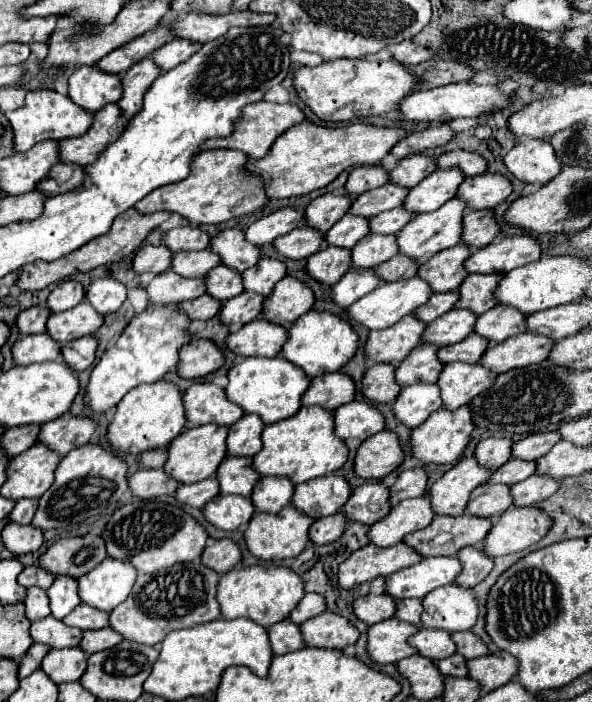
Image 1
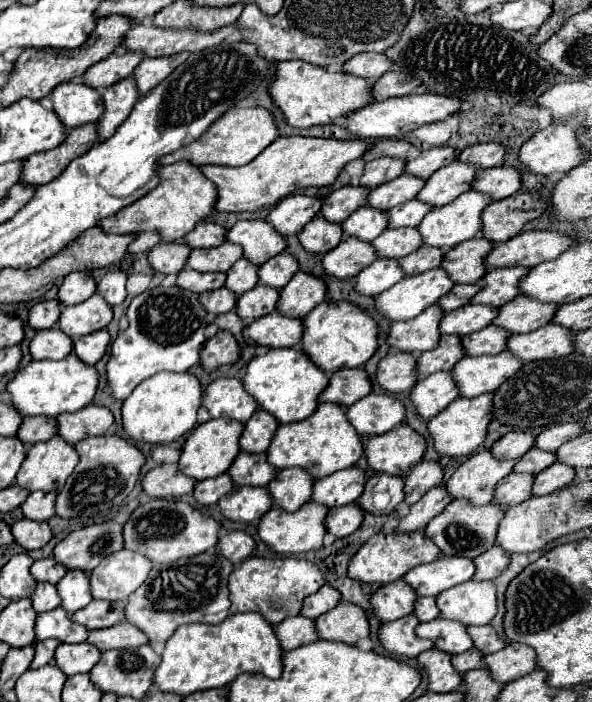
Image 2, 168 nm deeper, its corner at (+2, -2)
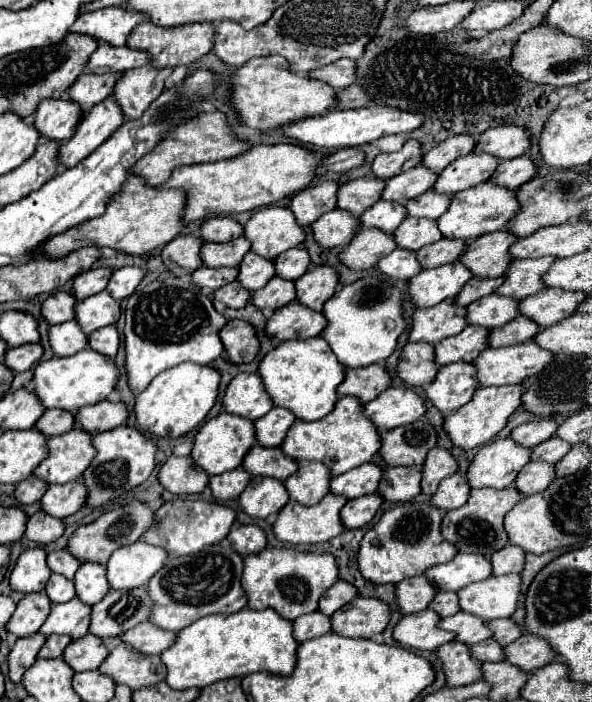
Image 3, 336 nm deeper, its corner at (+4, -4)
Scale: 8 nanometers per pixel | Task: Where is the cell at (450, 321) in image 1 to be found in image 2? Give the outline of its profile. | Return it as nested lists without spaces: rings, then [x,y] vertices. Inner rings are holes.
[[[468,303],[460,309],[454,309],[452,313],[446,313],[440,323],[440,331],[444,335],[470,335],[474,331],[488,327],[496,315],[498,315],[496,307]]]

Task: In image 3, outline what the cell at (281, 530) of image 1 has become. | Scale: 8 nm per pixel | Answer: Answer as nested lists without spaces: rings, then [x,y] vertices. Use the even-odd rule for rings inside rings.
[[[326,495],[320,503],[312,505],[312,507],[306,507],[306,505],[300,505],[300,503],[294,503],[294,501],[288,501],[280,511],[278,511],[278,517],[272,525],[272,531],[276,535],[278,541],[282,543],[290,543],[290,545],[316,545],[316,543],[326,543],[330,539],[334,539],[336,535],[340,535],[344,531],[342,523],[340,523],[340,509],[344,507],[346,499],[344,497],[338,497],[338,495]]]

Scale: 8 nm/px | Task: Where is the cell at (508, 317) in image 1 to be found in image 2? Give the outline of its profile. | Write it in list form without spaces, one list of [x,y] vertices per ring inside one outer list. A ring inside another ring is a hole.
[[[520,295],[512,299],[508,305],[500,307],[500,313],[494,319],[494,323],[508,329],[510,333],[530,333],[548,325],[556,311],[558,305],[542,303],[528,295]]]

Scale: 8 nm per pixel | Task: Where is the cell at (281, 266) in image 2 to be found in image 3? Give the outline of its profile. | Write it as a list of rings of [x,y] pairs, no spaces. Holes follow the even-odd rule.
[[[304,247],[288,249],[286,253],[282,253],[274,259],[276,275],[282,279],[288,279],[288,281],[296,281],[302,273],[306,273],[308,265],[310,265],[310,257]]]

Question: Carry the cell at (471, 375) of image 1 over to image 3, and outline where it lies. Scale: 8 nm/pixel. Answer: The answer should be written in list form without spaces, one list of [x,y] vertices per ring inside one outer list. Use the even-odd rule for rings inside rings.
[[[532,341],[512,347],[486,349],[478,355],[478,359],[474,359],[478,387],[522,383],[526,377],[542,371],[552,359],[550,351],[540,349],[538,345],[534,347]]]

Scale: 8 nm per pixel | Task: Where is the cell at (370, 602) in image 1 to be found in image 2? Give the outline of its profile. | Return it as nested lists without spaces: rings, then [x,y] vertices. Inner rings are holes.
[[[398,579],[394,583],[382,585],[372,595],[370,603],[374,607],[374,615],[386,623],[410,615],[414,611],[416,599],[418,599],[416,591],[404,579]]]

